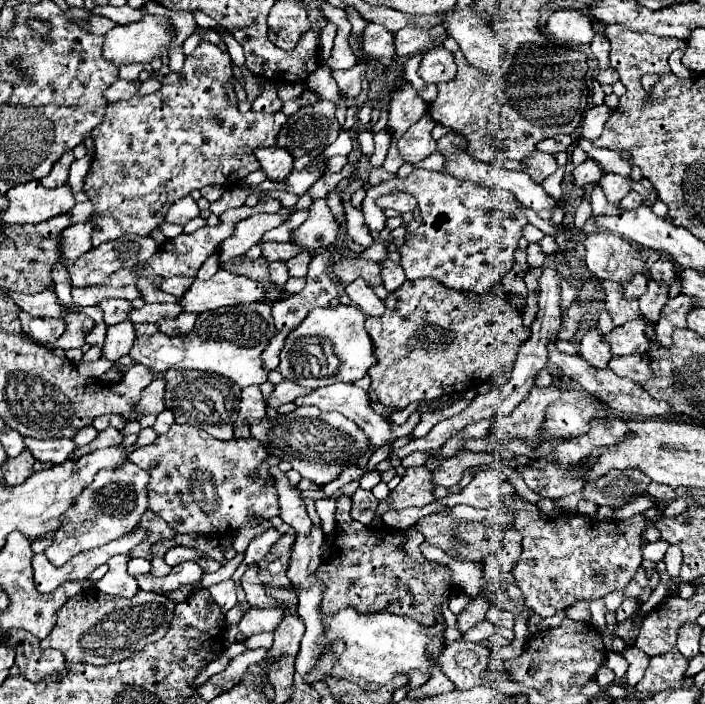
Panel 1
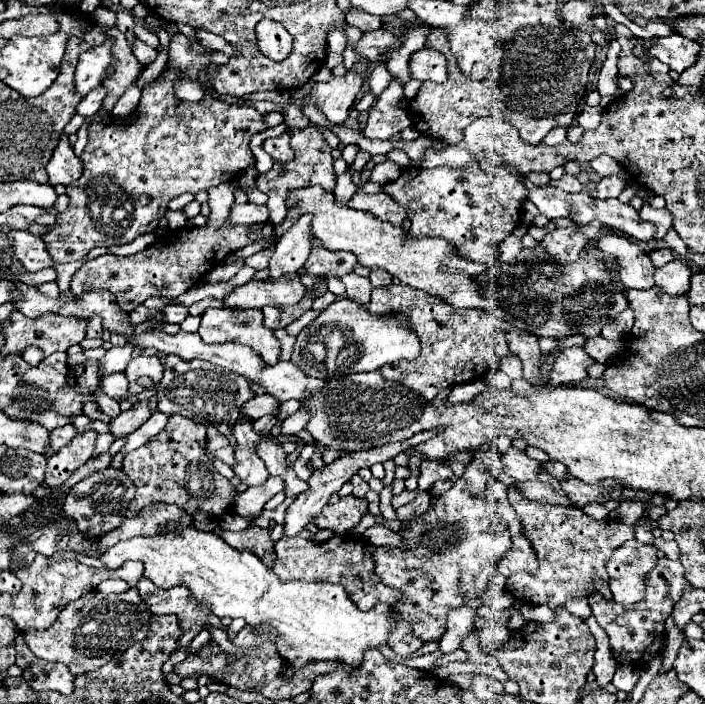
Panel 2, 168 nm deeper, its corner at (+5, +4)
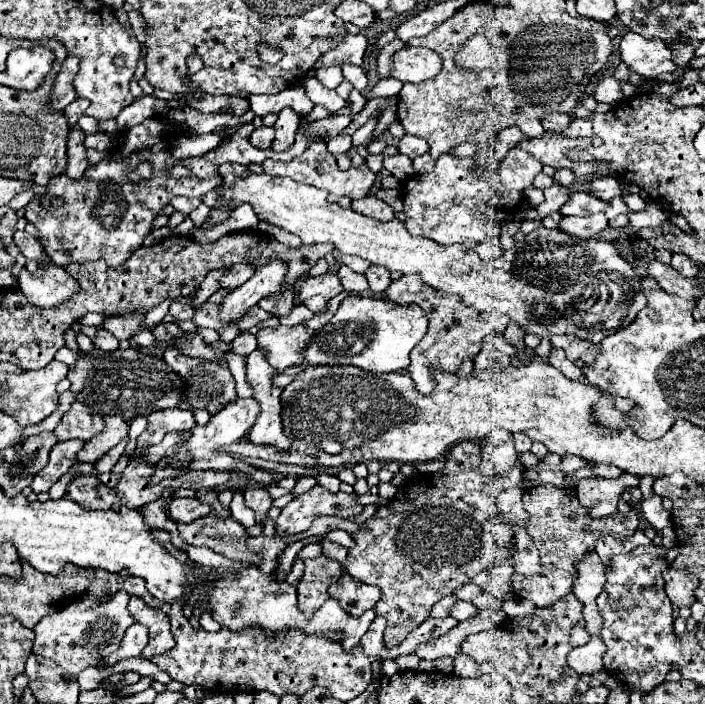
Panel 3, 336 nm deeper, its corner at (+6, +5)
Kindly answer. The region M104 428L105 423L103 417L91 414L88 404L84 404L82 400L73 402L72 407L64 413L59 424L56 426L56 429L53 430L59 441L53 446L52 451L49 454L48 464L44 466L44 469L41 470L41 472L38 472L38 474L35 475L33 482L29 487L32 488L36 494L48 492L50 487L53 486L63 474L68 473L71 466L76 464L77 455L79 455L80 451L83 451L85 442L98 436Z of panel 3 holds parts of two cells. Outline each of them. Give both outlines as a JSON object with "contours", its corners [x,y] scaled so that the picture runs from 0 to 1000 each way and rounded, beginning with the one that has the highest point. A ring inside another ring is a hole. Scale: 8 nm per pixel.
{"contours":[[[[112,568],[102,572],[102,578],[91,587],[75,612],[84,626],[113,624],[123,628],[139,619],[148,608],[146,592],[129,588],[125,574]]],[[[101,624],[82,626],[75,634],[70,645],[70,655],[62,666],[50,675],[50,679],[41,690],[51,702],[57,699],[68,699],[71,692],[75,690],[81,682],[96,672],[101,662],[109,656],[109,646],[118,641],[121,634],[119,625]]]]}

